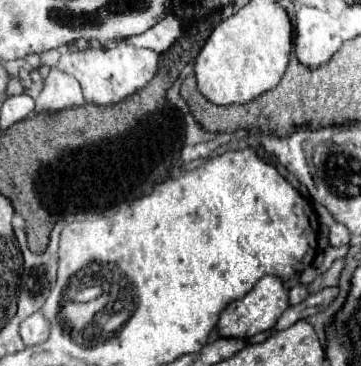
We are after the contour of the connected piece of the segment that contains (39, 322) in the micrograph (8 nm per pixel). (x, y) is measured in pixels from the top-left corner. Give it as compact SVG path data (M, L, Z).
M33 313L21 323L21 337L25 345L39 345L49 337L51 323L43 317L43 313Z

